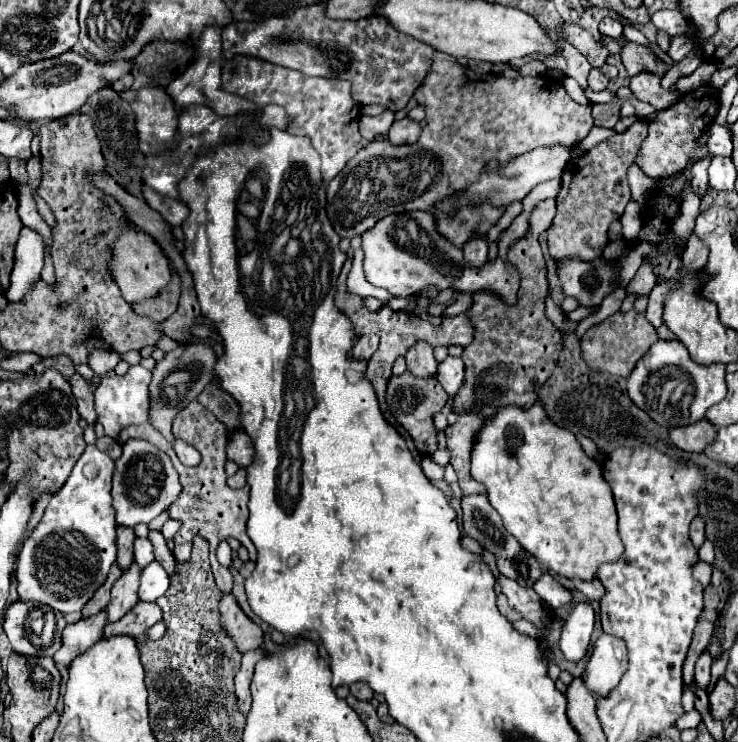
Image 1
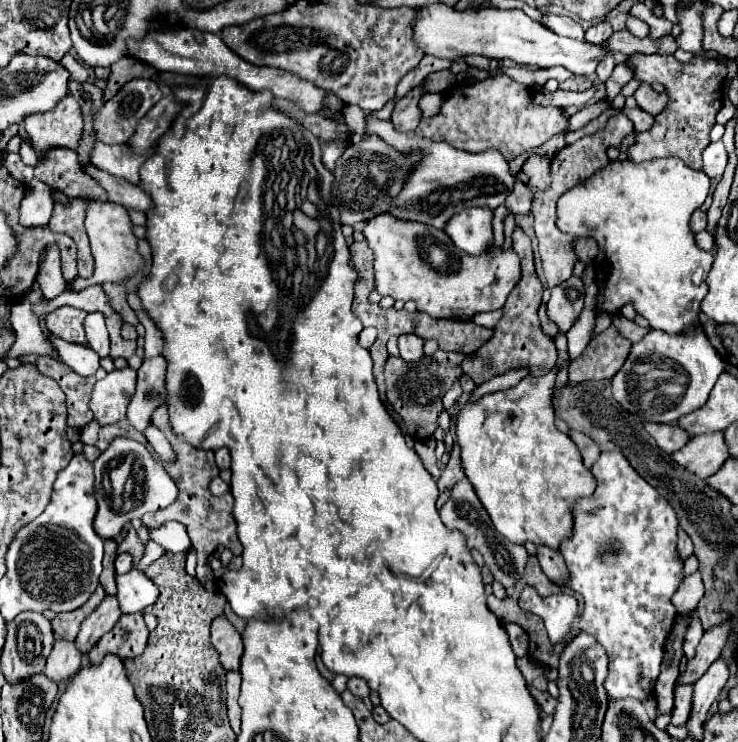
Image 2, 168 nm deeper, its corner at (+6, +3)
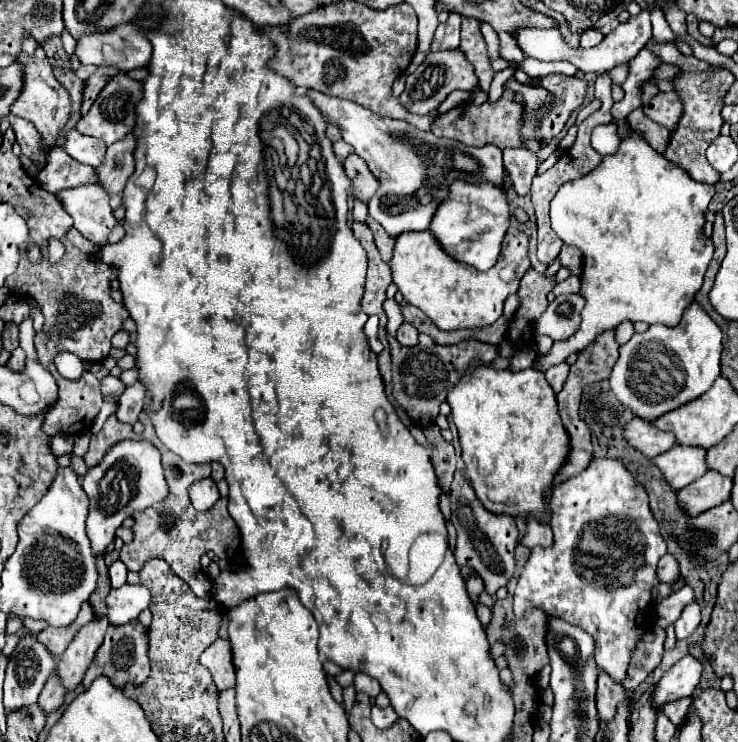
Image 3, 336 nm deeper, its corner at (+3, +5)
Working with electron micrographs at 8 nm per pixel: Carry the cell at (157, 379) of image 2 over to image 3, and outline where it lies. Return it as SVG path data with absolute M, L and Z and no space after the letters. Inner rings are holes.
M136 383L122 393L118 409L116 409L116 417L122 423L134 425L138 421L138 415L142 409L144 409L144 385Z

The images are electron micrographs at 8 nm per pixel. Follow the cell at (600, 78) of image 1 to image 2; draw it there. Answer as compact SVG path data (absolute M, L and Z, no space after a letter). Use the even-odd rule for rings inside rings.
M571 75L565 83L559 85L559 89L569 89L569 91L587 91L591 85L593 85L593 83L591 83L587 77L583 77L583 75Z

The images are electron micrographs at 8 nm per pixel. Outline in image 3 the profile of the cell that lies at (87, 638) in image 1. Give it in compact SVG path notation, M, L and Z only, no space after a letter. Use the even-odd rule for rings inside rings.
M50 675L48 683L44 685L40 697L38 697L38 707L44 711L44 715L50 715L52 711L58 711L60 705L64 703L64 687L60 687L60 681L56 681L54 675Z

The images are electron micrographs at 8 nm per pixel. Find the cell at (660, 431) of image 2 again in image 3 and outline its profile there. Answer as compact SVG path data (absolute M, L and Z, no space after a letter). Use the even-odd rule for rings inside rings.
M634 417L624 425L624 439L640 451L644 457L656 457L676 445L676 439L672 439L672 433L656 431L650 421L644 421L640 417Z

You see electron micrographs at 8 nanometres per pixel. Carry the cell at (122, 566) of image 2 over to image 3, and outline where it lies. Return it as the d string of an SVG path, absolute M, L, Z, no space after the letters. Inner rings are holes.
M116 561L116 563L112 563L110 565L110 569L108 569L108 575L110 575L110 583L112 583L112 589L118 589L118 587L122 587L124 583L126 583L126 567L124 567L124 563L120 563L120 561Z

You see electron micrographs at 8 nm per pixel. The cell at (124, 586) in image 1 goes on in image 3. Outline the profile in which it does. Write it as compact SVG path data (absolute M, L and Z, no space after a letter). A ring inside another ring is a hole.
M98 619L98 621L84 625L76 633L70 647L62 653L60 661L56 663L54 675L60 679L60 683L66 691L74 691L80 685L80 681L84 679L84 673L90 667L94 653L98 651L100 643L104 641L106 629L108 629L106 619Z

